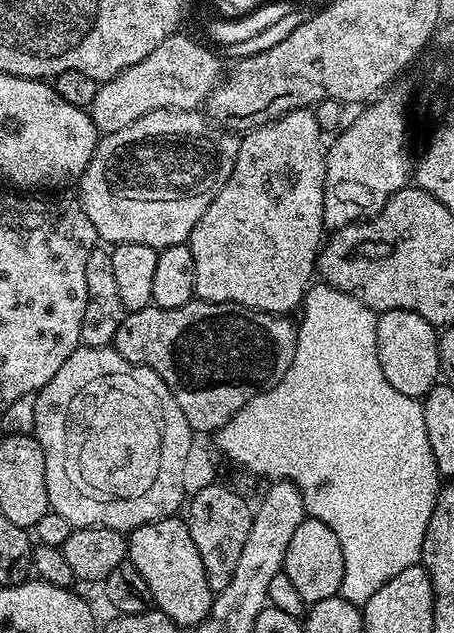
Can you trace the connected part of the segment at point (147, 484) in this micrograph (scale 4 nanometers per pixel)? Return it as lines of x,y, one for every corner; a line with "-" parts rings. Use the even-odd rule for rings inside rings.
82,345
74,349
72,355
68,355
68,359
64,359
64,367
60,367
60,371
56,371
56,375
52,375
50,382
43,389
39,389
36,394
36,423
32,435
44,451
44,479
48,483
50,508
56,515
64,515
64,519
68,519
68,523
73,528
100,527
101,529
115,529
116,532
125,534
144,523
173,517
179,512
178,508
181,505
183,508
184,498
187,496
185,464
192,442
192,430
188,419
184,419
184,411
180,411
172,391
168,391
168,387
160,379
160,375
156,375
156,371
152,371
146,365
128,363
128,359
120,356
113,347
101,349

